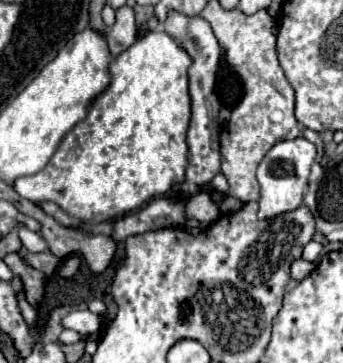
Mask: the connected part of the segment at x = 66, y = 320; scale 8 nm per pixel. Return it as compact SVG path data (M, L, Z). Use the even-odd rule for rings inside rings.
M74 310L70 314L66 314L60 324L68 330L76 330L82 336L90 336L96 334L100 330L100 316L92 314L90 310Z

